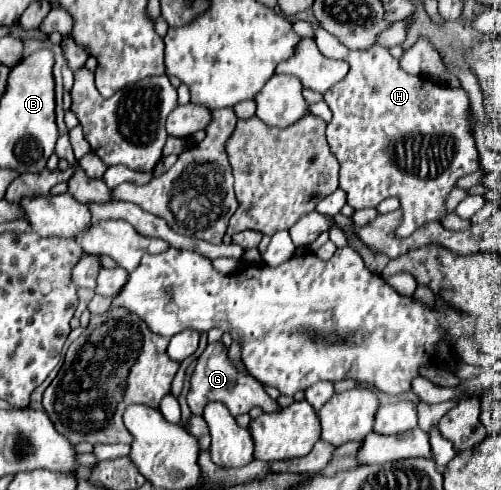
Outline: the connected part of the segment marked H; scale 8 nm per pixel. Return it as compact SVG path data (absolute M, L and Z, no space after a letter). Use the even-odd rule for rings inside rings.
M320 26L314 28L314 40L330 58L340 58L350 64L346 78L324 94L324 100L334 114L326 128L326 138L332 154L340 162L340 188L348 194L348 204L356 210L374 208L388 196L398 196L404 210L402 228L398 228L398 236L402 238L414 234L424 222L440 222L448 214L446 198L456 188L456 182L480 168L480 154L468 120L468 92L464 88L444 88L432 78L404 72L400 62L384 46L374 46L372 50L348 50Z

